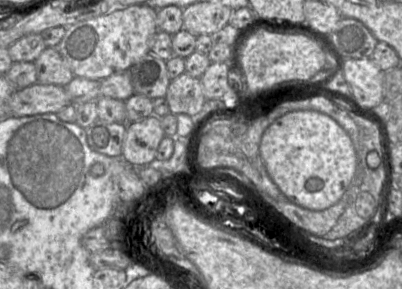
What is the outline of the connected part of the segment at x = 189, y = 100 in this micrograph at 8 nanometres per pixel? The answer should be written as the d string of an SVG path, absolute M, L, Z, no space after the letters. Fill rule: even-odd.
M186 72L170 81L165 98L174 115L197 115L206 101L200 78L193 78Z

